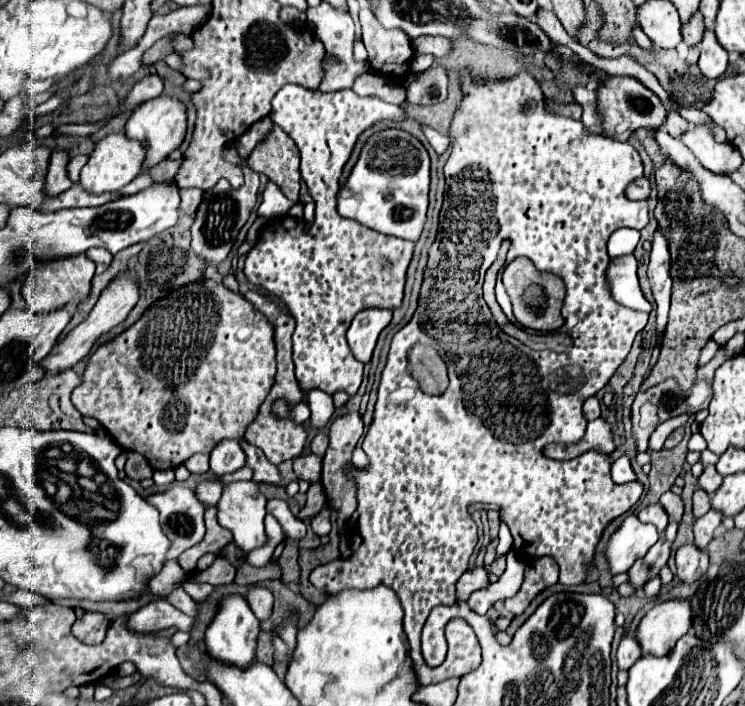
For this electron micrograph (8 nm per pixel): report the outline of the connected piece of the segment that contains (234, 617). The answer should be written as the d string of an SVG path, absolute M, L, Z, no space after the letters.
M231 594L231 596L223 598L217 616L213 618L213 622L207 628L205 652L209 654L209 658L213 658L221 664L231 664L237 668L249 668L257 660L255 658L257 636L259 636L259 620L251 612L247 600L239 594Z

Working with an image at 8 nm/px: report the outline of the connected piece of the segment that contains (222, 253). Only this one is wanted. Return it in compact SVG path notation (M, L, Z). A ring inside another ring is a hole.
M247 164L243 166L243 174L245 174L245 184L239 190L231 190L231 186L227 182L219 182L213 190L205 192L205 202L201 202L195 222L191 226L191 234L193 234L193 250L207 262L219 264L221 260L227 258L227 254L231 252L237 234L241 230L241 226L247 222L251 210L257 204L257 190L259 190L259 174L253 172Z

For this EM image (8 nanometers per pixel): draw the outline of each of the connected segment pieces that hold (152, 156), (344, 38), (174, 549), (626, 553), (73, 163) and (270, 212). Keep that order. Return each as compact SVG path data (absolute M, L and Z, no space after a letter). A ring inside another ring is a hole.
M161 94L137 106L125 124L125 134L133 140L141 140L143 146L147 148L145 172L149 172L151 166L165 160L173 150L177 150L185 138L185 132L187 132L187 108L177 96L167 94Z
M321 2L317 8L309 8L307 12L307 24L315 30L315 34L319 36L319 40L325 44L325 56L321 60L323 66L323 80L319 84L319 90L329 94L335 90L345 90L351 88L353 82L365 74L369 70L367 62L357 62L353 58L353 40L355 40L355 28L353 28L353 20L347 12L343 10L335 10L333 6L329 6L327 2Z
M173 484L165 492L151 494L145 500L159 510L161 528L171 542L165 560L177 558L181 552L203 540L205 504L201 504L189 488Z
M629 514L621 528L611 536L609 548L607 548L607 560L613 574L627 572L635 560L643 558L657 542L659 532L653 524L643 524L635 514Z
M75 156L73 160L69 160L69 164L67 164L67 176L69 176L69 180L73 184L79 182L79 172L85 166L85 162L87 162L87 156Z
M269 182L265 192L263 192L263 200L257 208L257 216L271 218L271 216L277 216L277 214L287 214L293 206L295 206L295 202L289 200L287 196L283 196L281 190L273 182Z

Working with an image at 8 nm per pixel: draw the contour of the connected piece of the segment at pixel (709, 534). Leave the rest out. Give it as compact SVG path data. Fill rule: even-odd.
M711 508L705 516L701 516L701 518L695 520L693 534L695 534L695 546L697 548L705 548L713 540L715 528L721 524L721 518L723 518L723 514L719 510Z

